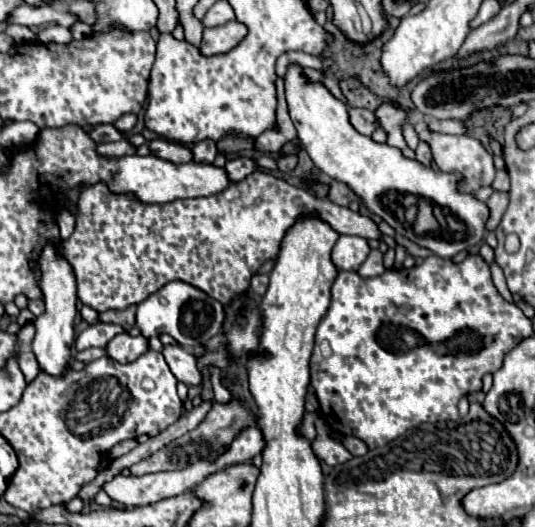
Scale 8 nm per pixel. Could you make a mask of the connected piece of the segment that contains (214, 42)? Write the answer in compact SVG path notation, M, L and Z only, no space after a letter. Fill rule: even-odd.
M231 20L221 26L215 26L215 28L205 28L199 50L207 56L223 54L223 52L231 50L233 46L237 46L245 36L247 36L247 26L237 20Z

